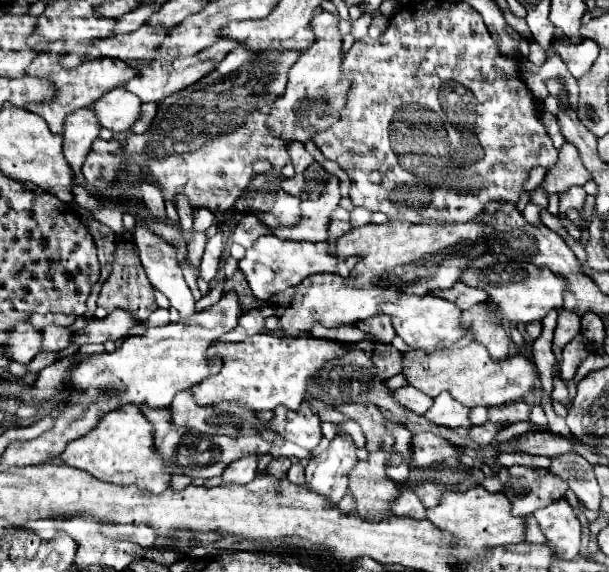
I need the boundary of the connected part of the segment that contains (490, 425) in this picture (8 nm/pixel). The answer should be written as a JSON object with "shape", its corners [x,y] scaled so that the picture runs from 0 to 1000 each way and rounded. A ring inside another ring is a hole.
{"shape":[[[798,738],[791,745],[775,743],[770,760],[785,780],[798,780],[814,769],[814,762],[828,752],[828,745],[814,745],[811,738]],[[785,752],[785,753],[783,753]]]}

